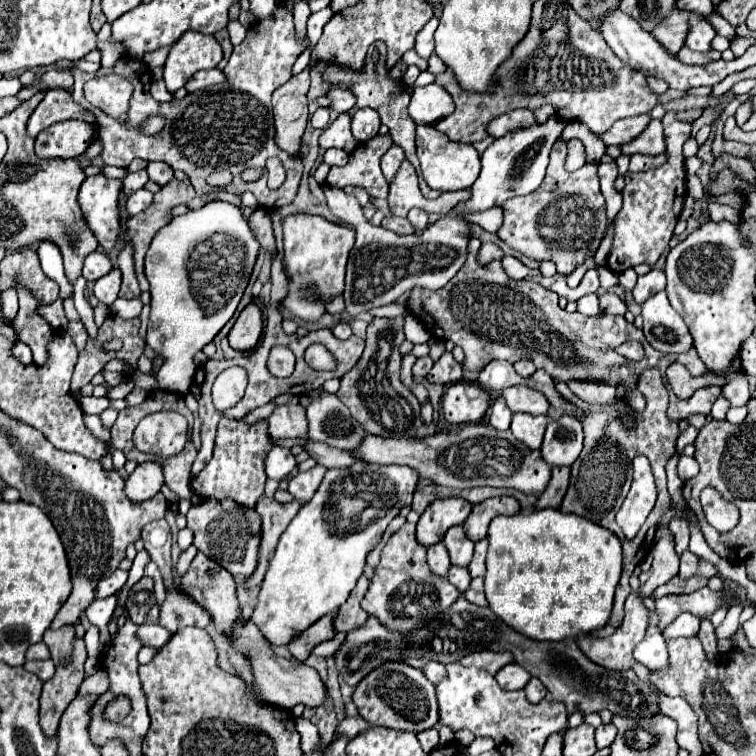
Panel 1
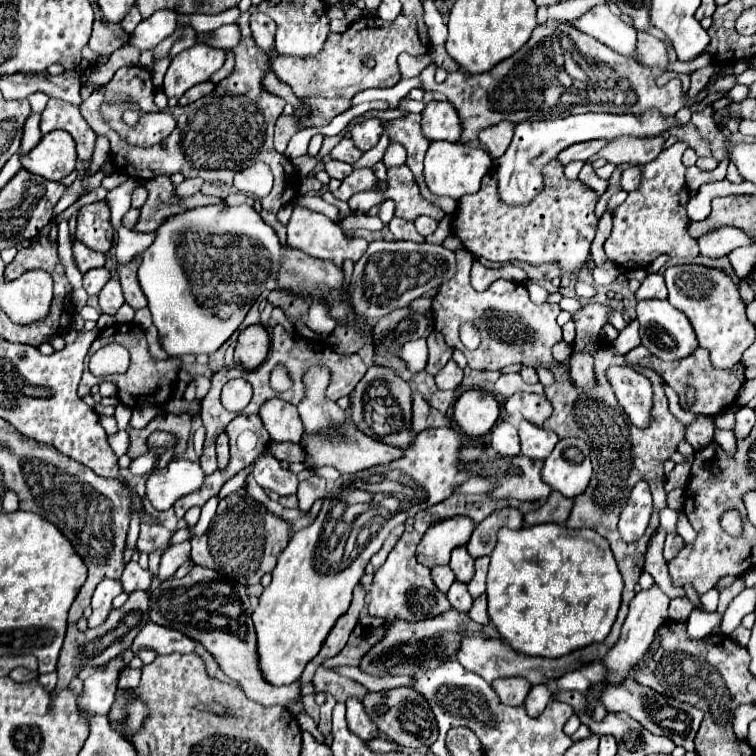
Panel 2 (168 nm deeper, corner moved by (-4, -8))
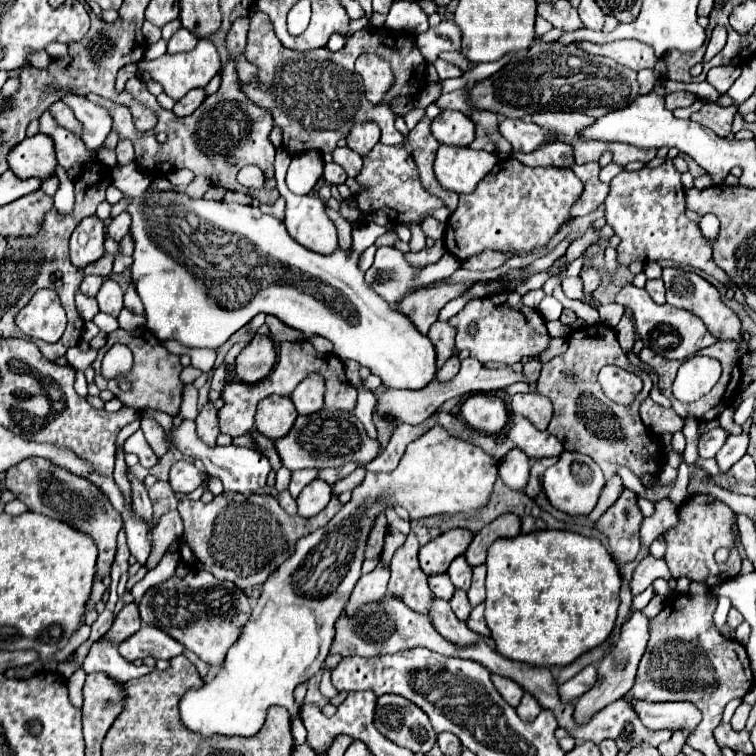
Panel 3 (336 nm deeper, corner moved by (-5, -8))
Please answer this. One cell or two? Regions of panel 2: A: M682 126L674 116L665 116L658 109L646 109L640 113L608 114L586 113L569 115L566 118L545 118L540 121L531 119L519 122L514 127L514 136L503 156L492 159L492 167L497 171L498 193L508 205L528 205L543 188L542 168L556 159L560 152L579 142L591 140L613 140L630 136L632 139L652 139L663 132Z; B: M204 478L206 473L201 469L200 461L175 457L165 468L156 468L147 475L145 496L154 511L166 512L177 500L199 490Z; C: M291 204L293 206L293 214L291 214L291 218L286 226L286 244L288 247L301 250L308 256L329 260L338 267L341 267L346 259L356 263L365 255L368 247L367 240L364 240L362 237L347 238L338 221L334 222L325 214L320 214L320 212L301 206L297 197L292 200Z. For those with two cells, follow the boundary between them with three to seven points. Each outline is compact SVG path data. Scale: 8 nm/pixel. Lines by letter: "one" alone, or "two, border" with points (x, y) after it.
A: one
B: one
C: one

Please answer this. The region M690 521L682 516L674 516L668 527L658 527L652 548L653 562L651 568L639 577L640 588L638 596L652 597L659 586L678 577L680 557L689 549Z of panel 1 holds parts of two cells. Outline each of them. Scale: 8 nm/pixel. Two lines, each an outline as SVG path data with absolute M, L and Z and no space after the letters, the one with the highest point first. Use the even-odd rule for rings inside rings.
M674 516L671 521L669 521L668 528L676 540L676 552L679 557L689 549L690 525L690 521L682 516Z
M658 527L652 548L649 551L653 557L651 568L639 577L640 588L638 596L652 597L652 593L659 586L678 577L680 557L676 552L676 540L668 527Z

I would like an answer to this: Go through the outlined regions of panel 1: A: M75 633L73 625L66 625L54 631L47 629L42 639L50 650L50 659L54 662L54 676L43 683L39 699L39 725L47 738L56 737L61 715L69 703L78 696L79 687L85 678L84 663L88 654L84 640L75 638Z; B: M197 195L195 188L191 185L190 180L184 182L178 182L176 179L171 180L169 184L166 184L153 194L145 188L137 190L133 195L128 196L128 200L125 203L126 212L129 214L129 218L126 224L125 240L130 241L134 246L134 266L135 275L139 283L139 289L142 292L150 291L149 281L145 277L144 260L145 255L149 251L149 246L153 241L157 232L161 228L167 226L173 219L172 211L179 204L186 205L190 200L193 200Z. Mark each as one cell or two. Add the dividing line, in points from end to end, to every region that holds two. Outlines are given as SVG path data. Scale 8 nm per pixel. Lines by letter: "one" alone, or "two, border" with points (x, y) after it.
A: one
B: two, border (154, 194), (152, 201), (145, 209), (130, 216)

